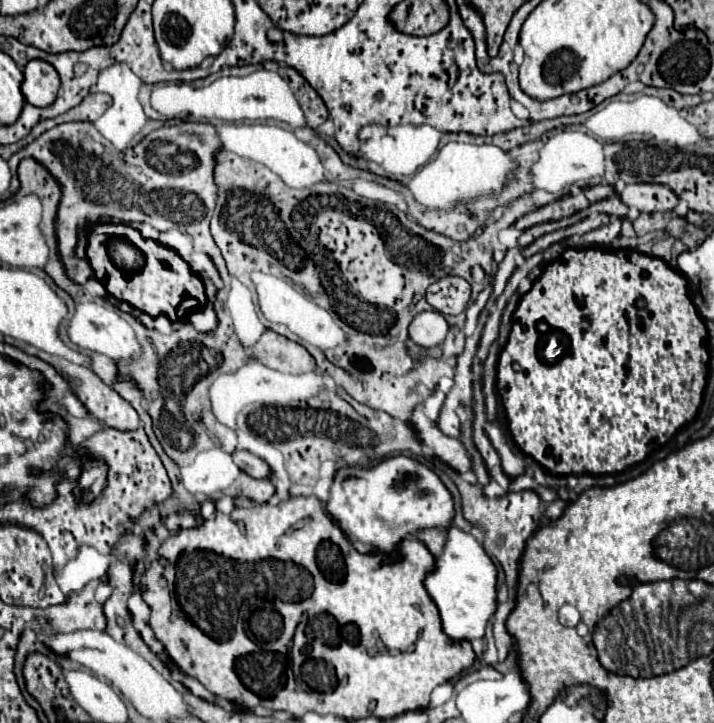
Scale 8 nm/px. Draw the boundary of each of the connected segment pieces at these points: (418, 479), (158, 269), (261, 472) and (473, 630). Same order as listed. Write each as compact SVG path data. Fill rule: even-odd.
M408 456L388 458L370 470L338 470L330 488L326 510L362 554L376 552L374 548L390 554L398 548L402 538L422 528L448 528L454 516L452 496L440 478Z
M100 222L88 224L86 240L88 240L86 256L88 256L88 262L94 270L94 276L118 300L132 304L134 308L150 314L152 318L164 314L170 320L178 320L178 306L188 298L198 300L200 306L206 304L202 280L196 274L192 274L190 266L174 250L166 248L164 244L160 244L156 240L144 240L142 234L138 230L134 230L132 226L128 226L128 224L100 224ZM108 238L124 238L126 242L136 246L144 254L144 266L140 270L124 270L124 268L114 266L114 262L108 258L108 252L106 252Z
M234 450L232 460L240 470L244 470L246 474L250 474L254 478L268 478L268 474L270 474L268 464L262 462L258 456L246 452L246 450Z
M448 528L444 552L436 558L436 570L428 574L424 586L434 600L442 630L452 640L484 638L488 620L496 610L496 566L474 536L460 528Z

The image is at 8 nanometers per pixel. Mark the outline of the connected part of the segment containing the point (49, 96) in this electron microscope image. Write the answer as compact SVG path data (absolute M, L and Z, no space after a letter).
M38 58L26 64L24 82L22 82L22 94L26 102L40 108L50 106L56 100L58 88L60 88L60 78L52 64Z

